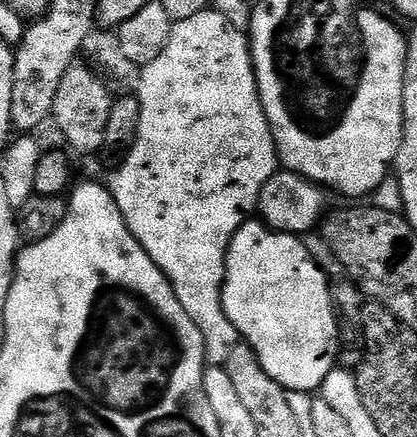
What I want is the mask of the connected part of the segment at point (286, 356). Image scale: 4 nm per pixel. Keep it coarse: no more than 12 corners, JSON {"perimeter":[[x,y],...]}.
{"perimeter":[[248,220],[223,311],[261,368],[311,394],[339,320],[302,237]]}

